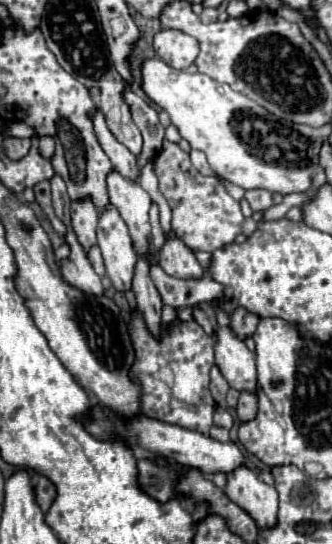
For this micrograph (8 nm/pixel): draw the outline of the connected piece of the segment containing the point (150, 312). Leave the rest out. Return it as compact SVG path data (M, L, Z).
M138 259L136 265L136 277L134 277L134 287L132 287L134 295L136 295L136 303L138 309L146 321L148 331L160 339L160 315L162 315L162 299L152 283L152 279L148 277L148 263L144 259Z

